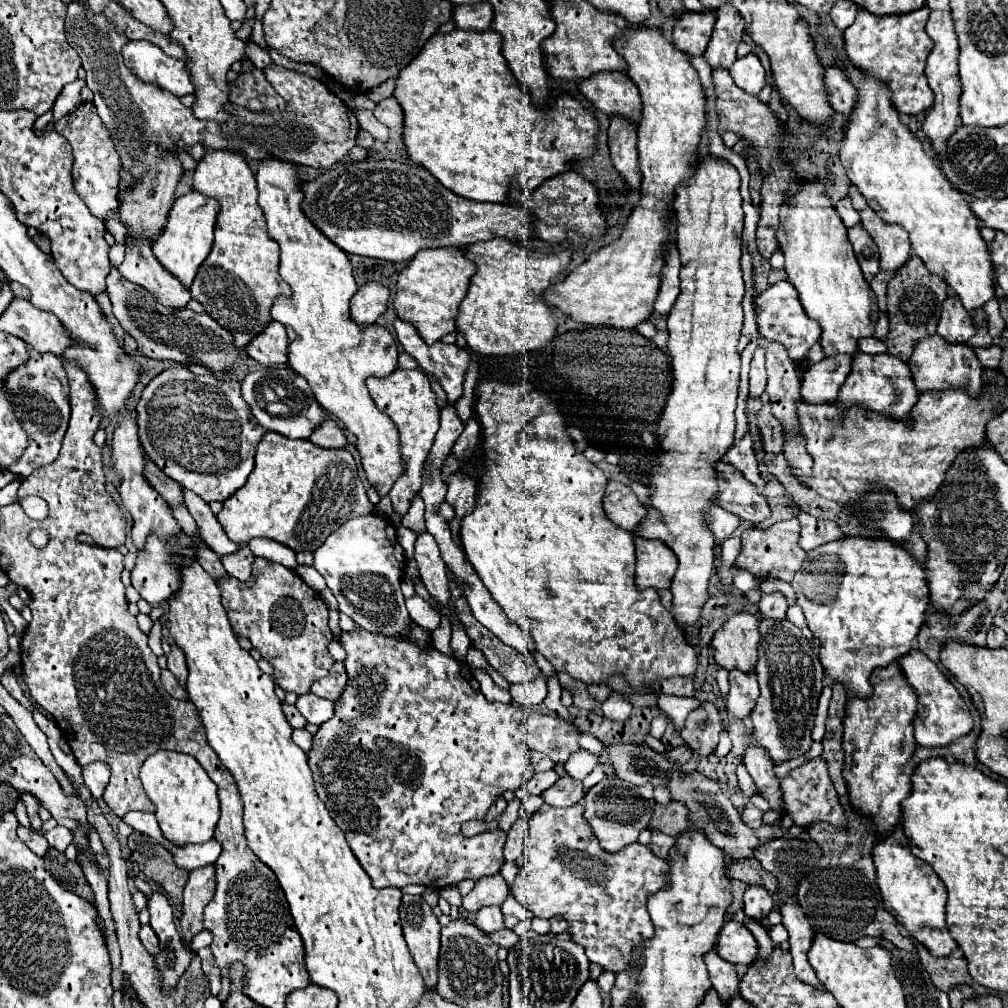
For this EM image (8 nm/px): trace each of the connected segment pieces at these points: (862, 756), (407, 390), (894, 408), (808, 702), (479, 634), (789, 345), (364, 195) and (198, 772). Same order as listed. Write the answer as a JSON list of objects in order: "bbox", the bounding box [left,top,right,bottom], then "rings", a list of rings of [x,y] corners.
[{"bbox":[844,663,918,835],"rings":[[[898,663],[874,669],[870,683],[874,687],[870,699],[852,697],[848,703],[844,719],[844,775],[854,807],[876,823],[878,835],[888,835],[900,821],[900,803],[912,791],[912,755],[918,745],[912,725],[918,709],[918,695],[906,681]]]},{"bbox":[368,369,440,515],"rings":[[[396,369],[392,371],[388,377],[370,377],[368,381],[368,389],[372,399],[376,401],[378,409],[382,413],[386,413],[398,427],[400,433],[400,453],[402,453],[402,461],[404,461],[404,473],[398,477],[392,489],[390,489],[389,497],[392,499],[394,511],[404,515],[410,507],[410,499],[414,497],[414,493],[422,487],[422,469],[426,463],[426,457],[432,449],[434,437],[440,429],[438,423],[438,405],[436,405],[436,395],[430,389],[430,381],[428,375],[422,371],[404,371],[404,369]]]},{"bbox":[838,353,918,427],"rings":[[[858,353],[858,355],[854,355],[852,371],[850,371],[846,383],[840,387],[840,395],[838,395],[840,409],[850,409],[852,405],[860,405],[868,411],[876,411],[880,415],[888,415],[890,419],[902,421],[908,427],[912,425],[910,411],[916,405],[916,401],[918,401],[918,391],[914,387],[912,373],[910,373],[908,365],[902,363],[900,359],[894,359],[888,353],[882,353],[882,355]]]},{"bbox":[750,619,824,763],"rings":[[[762,619],[760,621],[760,645],[758,645],[758,663],[756,663],[756,675],[760,683],[760,697],[756,701],[756,707],[750,713],[754,733],[758,735],[758,743],[770,751],[770,757],[774,763],[782,763],[794,757],[804,755],[812,745],[812,727],[818,707],[818,697],[824,687],[824,671],[818,663],[818,657],[814,655],[810,641],[802,637],[800,627],[794,627],[792,621],[774,621],[774,619]]]},{"bbox":[456,597,542,683],"rings":[[[464,597],[456,603],[456,613],[466,627],[466,635],[472,645],[484,653],[488,663],[508,681],[508,683],[528,683],[542,675],[534,657],[530,653],[520,653],[518,649],[502,643],[490,629],[478,623],[470,611],[470,605]]]},{"bbox":[754,281,820,361],"rings":[[[778,281],[778,283],[768,287],[764,293],[756,295],[754,297],[754,315],[756,315],[756,325],[758,325],[760,335],[764,339],[770,339],[770,341],[776,341],[776,343],[784,345],[786,351],[788,351],[788,357],[792,361],[804,359],[808,355],[810,347],[814,343],[818,343],[818,339],[820,339],[818,323],[814,323],[804,313],[802,305],[800,305],[798,291],[790,281]]]},{"bbox":[302,159,532,263],"rings":[[[366,159],[360,163],[336,165],[330,171],[324,171],[316,181],[304,183],[304,203],[302,209],[310,221],[324,233],[332,243],[336,243],[346,253],[356,253],[364,257],[386,259],[392,263],[402,263],[414,259],[420,249],[434,247],[468,247],[476,241],[488,241],[494,237],[506,237],[510,241],[530,239],[532,231],[526,219],[528,211],[508,205],[508,203],[480,203],[460,197],[446,189],[430,171],[420,165],[398,163],[398,161],[376,161]]]},{"bbox":[140,751,220,845],"rings":[[[156,751],[154,755],[148,755],[140,767],[140,779],[148,799],[156,807],[154,815],[166,839],[176,845],[206,843],[212,839],[220,819],[218,787],[208,779],[208,773],[192,755],[178,751]]]}]

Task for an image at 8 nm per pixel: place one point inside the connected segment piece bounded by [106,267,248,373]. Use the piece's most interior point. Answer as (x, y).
(180, 335)

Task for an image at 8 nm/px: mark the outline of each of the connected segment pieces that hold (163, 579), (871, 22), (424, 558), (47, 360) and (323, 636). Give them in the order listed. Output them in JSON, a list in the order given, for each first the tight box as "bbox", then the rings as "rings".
[{"bbox":[132,535,196,603],"rings":[[[182,535],[182,539],[174,543],[174,551],[166,551],[166,547],[158,543],[158,539],[150,539],[150,543],[146,545],[146,551],[138,553],[136,567],[132,569],[132,585],[140,593],[140,597],[146,599],[148,603],[166,601],[182,583],[178,579],[178,563],[186,563],[186,559],[194,559],[194,557],[196,557],[194,543],[192,539],[188,539],[188,535]]]},{"bbox":[844,5,934,115],"rings":[[[926,5],[906,15],[874,15],[866,9],[858,9],[854,23],[844,31],[844,51],[852,65],[874,79],[880,79],[890,91],[894,109],[904,115],[926,111],[934,101],[924,75],[926,57],[932,51],[932,39],[926,33],[926,19]]]},{"bbox":[416,533,450,605],"rings":[[[420,533],[416,539],[416,555],[420,577],[430,591],[432,597],[436,597],[442,605],[448,605],[450,593],[448,593],[448,577],[446,577],[446,565],[440,557],[440,549],[430,533]]]},{"bbox":[4,345,70,477],"rings":[[[30,345],[26,349],[30,355],[28,361],[12,369],[4,383],[4,393],[14,405],[14,411],[22,429],[28,433],[26,451],[22,453],[18,463],[10,465],[10,473],[20,477],[28,477],[36,467],[52,463],[58,457],[64,433],[68,429],[68,419],[70,419],[70,399],[68,399],[70,387],[68,387],[68,377],[66,377],[62,359],[54,353],[34,351]]]},{"bbox":[218,557,334,693],"rings":[[[256,557],[250,581],[242,583],[234,577],[218,581],[222,591],[222,605],[228,613],[236,635],[244,635],[260,651],[260,655],[274,667],[274,681],[288,693],[310,693],[314,681],[322,679],[334,667],[328,653],[332,631],[328,627],[328,605],[310,589],[302,577],[282,563]]]}]

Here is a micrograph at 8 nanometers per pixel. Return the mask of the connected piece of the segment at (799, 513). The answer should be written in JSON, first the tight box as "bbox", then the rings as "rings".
{"bbox":[787,496,844,551],"rings":[[[787,496],[789,500],[789,507],[794,512],[794,517],[800,521],[800,547],[804,551],[812,551],[816,549],[818,545],[824,545],[824,543],[830,543],[830,541],[838,541],[838,539],[844,539],[844,533],[840,531],[840,527],[832,521],[820,521],[808,513],[804,513],[800,507],[798,507],[790,496]]]}

